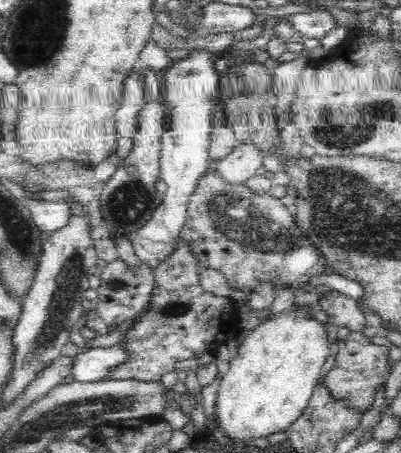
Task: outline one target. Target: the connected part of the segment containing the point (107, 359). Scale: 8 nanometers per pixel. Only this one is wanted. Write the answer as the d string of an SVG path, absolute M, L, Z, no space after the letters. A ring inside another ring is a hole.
M124 340L107 348L91 348L76 356L71 373L78 382L103 381L128 358L128 343Z

